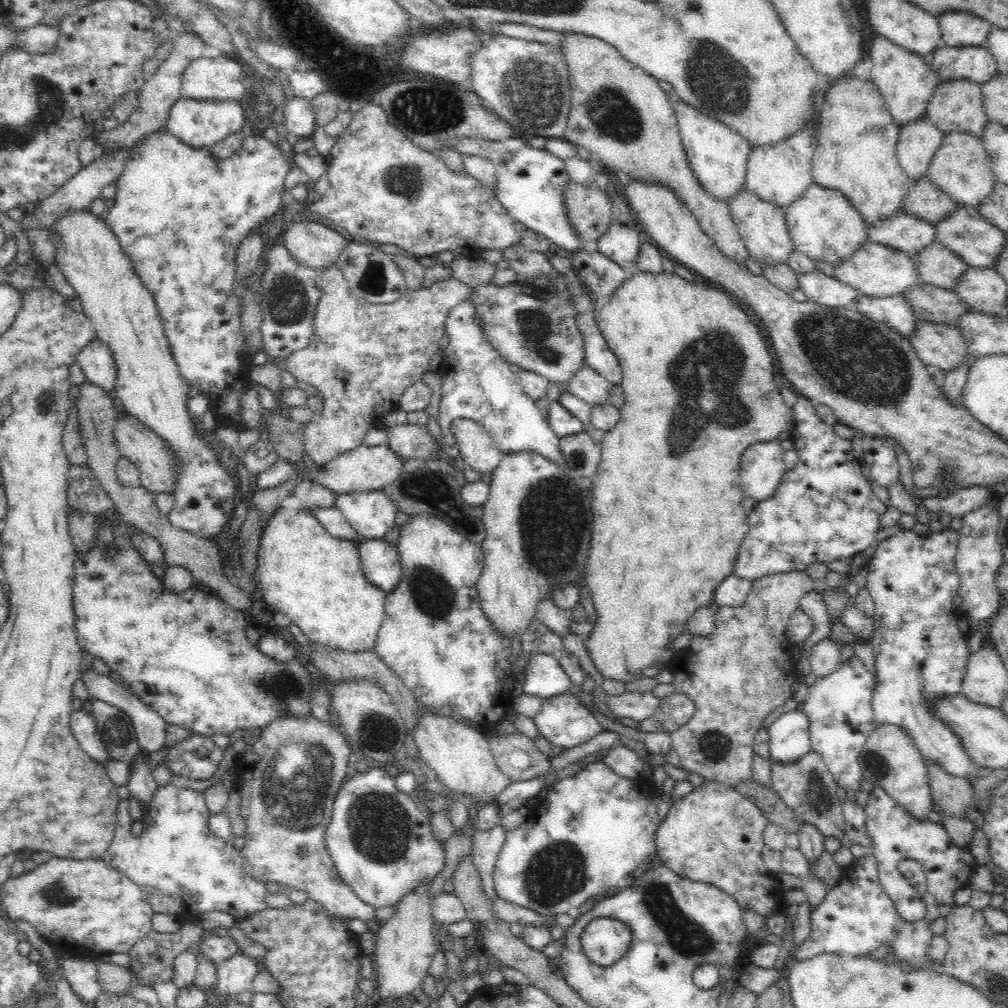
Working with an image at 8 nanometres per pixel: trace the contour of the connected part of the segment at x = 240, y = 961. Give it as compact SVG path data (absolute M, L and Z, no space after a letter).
M236 952L217 966L216 988L212 992L224 1000L227 996L236 997L241 992L253 991L252 982L259 970L258 959Z

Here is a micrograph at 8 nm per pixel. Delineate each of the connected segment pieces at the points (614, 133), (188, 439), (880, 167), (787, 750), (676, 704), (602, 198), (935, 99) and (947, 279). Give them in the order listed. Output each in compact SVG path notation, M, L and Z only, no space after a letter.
M580 33L566 34L564 42L558 47L565 56L572 91L572 110L570 110L563 138L574 145L579 144L586 148L595 159L604 164L606 171L622 170L634 180L657 182L675 190L675 193L697 218L701 229L716 243L720 252L725 257L734 259L740 267L744 267L744 262L748 259L749 254L732 220L729 205L708 195L708 192L704 191L700 187L700 183L696 181L696 177L690 169L690 163L684 155L674 110L666 94L658 86L658 82L650 74L624 59L616 51L616 47L612 47L596 37Z
M88 208L82 210L66 210L60 214L54 224L48 228L52 242L55 245L53 264L59 267L65 280L74 289L74 300L77 307L92 323L96 332L96 339L106 344L111 350L113 360L117 366L117 380L114 390L116 398L124 406L126 412L143 422L156 435L160 436L170 447L170 451L177 458L177 481L173 492L175 501L172 512L166 516L170 524L181 528L202 538L222 534L226 531L228 511L234 508L240 496L239 481L230 476L218 464L214 448L204 440L202 431L200 435L192 415L186 409L188 392L191 390L180 377L180 372L170 346L164 335L163 324L155 305L153 294L144 286L140 277L135 273L129 258L122 252L122 247L117 236L108 228L103 219L104 215L94 214Z
M856 76L839 80L826 91L817 115L818 140L811 164L813 182L842 192L866 226L900 211L911 180L896 158L898 125L892 121L876 85Z
M798 709L780 714L768 734L770 758L778 762L794 762L811 751L809 720Z
M675 691L661 698L660 706L650 718L637 721L634 729L639 732L664 731L673 733L686 724L695 714L694 701L684 692Z
M568 181L565 186L565 209L581 242L592 246L606 234L614 222L607 193L596 186L584 187Z
M969 80L946 81L939 83L929 100L926 117L945 135L949 132L967 132L979 139L989 121L983 106L981 86Z
M938 241L919 252L917 261L918 282L954 291L960 277L967 269L967 264L944 247Z

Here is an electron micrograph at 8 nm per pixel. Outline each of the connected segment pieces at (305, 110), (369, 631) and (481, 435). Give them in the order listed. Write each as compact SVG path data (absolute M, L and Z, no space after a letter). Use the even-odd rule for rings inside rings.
M294 97L286 101L285 107L283 132L294 134L301 139L312 136L316 124L310 101Z
M280 507L264 527L257 556L257 570L258 588L263 593L262 600L275 611L286 614L300 628L307 642L348 652L374 650L378 631L385 620L386 592L366 579L356 541L328 534L308 510Z
M456 419L451 424L451 431L465 466L479 473L492 473L503 456L486 430L470 419Z

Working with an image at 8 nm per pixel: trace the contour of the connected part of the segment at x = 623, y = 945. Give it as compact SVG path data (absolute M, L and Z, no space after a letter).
M596 918L586 926L581 943L585 955L592 963L610 966L620 960L631 947L630 928L610 918Z

